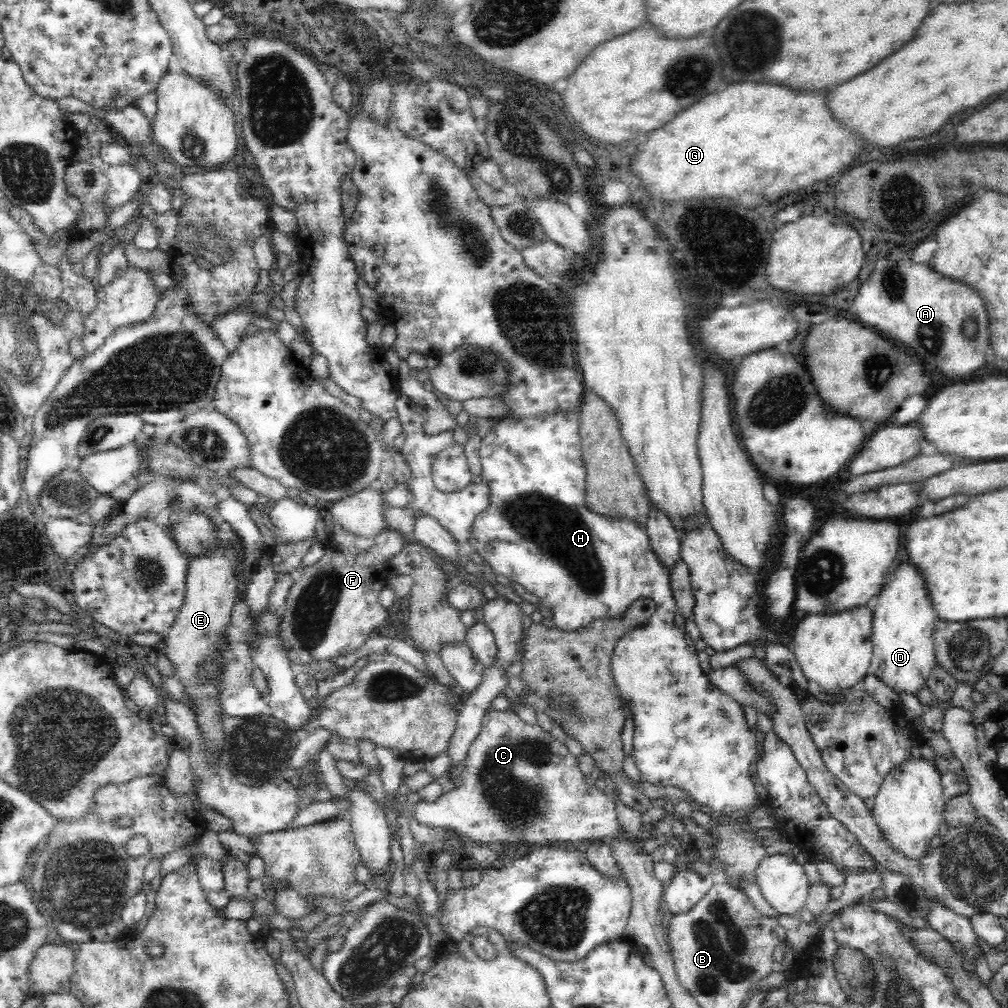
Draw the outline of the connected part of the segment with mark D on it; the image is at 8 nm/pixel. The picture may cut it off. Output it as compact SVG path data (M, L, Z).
M902 562L896 570L896 578L877 594L877 606L872 615L873 655L869 673L899 695L902 692L916 695L926 686L930 672L937 665L933 643L937 617L923 573L915 565Z

